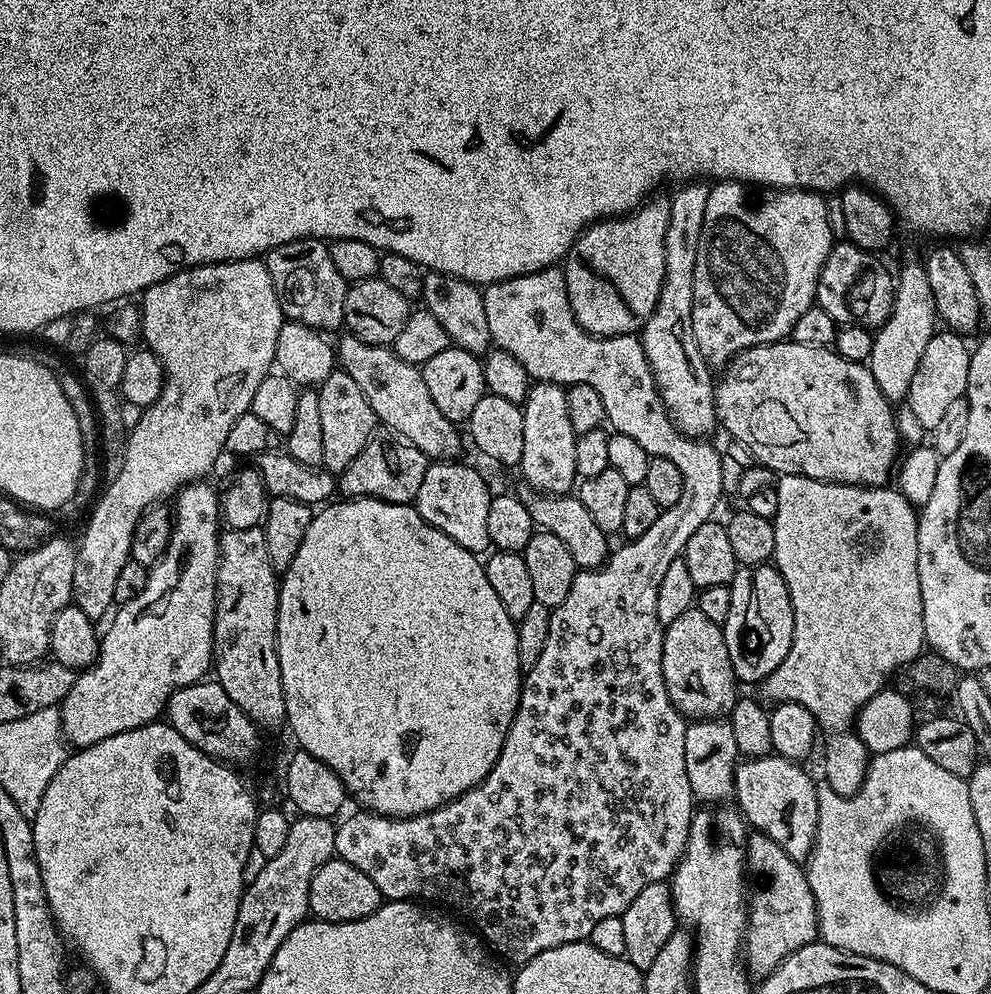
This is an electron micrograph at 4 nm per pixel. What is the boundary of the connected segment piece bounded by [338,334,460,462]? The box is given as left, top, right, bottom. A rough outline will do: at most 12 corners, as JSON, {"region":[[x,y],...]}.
{"region":[[351,334],[338,364],[387,431],[433,461],[459,457],[457,425],[424,373]]}

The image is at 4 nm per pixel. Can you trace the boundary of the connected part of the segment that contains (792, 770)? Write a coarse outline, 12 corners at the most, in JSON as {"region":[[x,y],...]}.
{"region":[[741,759],[734,804],[797,862],[812,855],[818,784],[795,760]]}

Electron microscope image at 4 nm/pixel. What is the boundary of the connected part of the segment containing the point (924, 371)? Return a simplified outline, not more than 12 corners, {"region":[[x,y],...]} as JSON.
{"region":[[951,330],[926,342],[906,407],[931,430],[970,378],[969,345]]}

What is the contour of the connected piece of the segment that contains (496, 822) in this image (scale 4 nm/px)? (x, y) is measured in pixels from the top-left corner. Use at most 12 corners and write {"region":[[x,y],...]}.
{"region":[[563,267],[483,289],[682,498],[577,571],[484,781],[336,856],[505,961],[667,881],[694,811],[658,585],[724,464]]}

